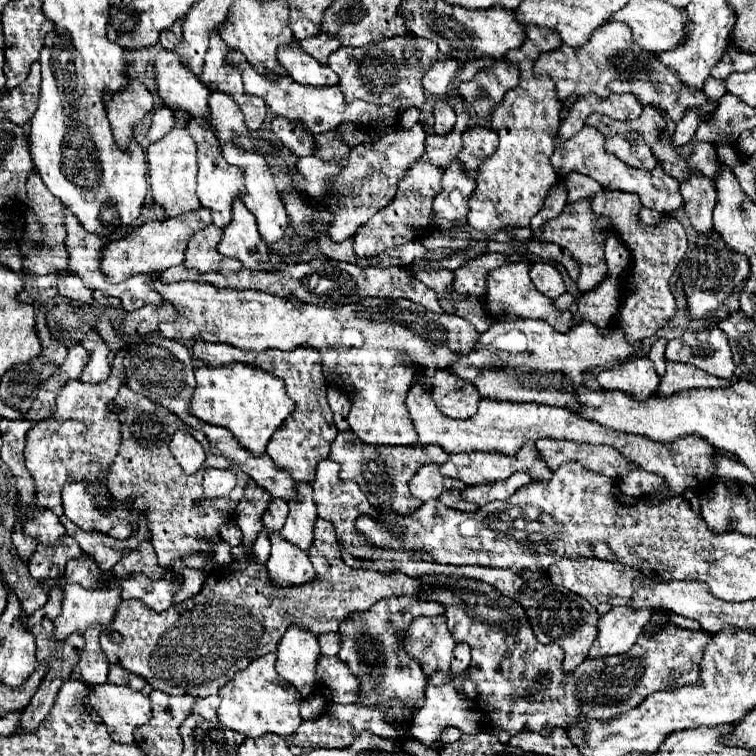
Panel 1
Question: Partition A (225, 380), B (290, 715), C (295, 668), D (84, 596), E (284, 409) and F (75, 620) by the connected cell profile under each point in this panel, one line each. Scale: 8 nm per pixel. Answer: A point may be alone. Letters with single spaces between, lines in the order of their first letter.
A E
B
C
D F

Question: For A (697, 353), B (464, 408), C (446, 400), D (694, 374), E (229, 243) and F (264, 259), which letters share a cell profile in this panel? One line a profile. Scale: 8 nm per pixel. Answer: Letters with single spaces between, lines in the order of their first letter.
A
B C
D
E F

